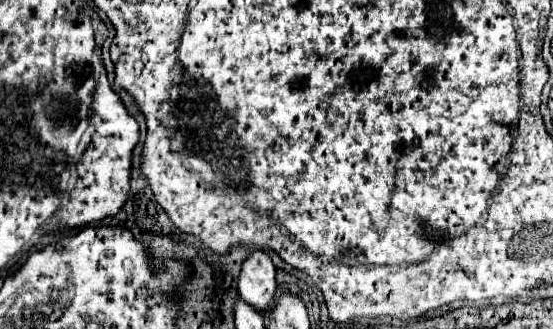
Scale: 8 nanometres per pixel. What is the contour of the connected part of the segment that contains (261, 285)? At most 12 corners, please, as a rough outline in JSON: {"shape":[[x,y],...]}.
{"shape":[[256,250],[242,264],[240,298],[258,312],[276,292],[276,268]]}

